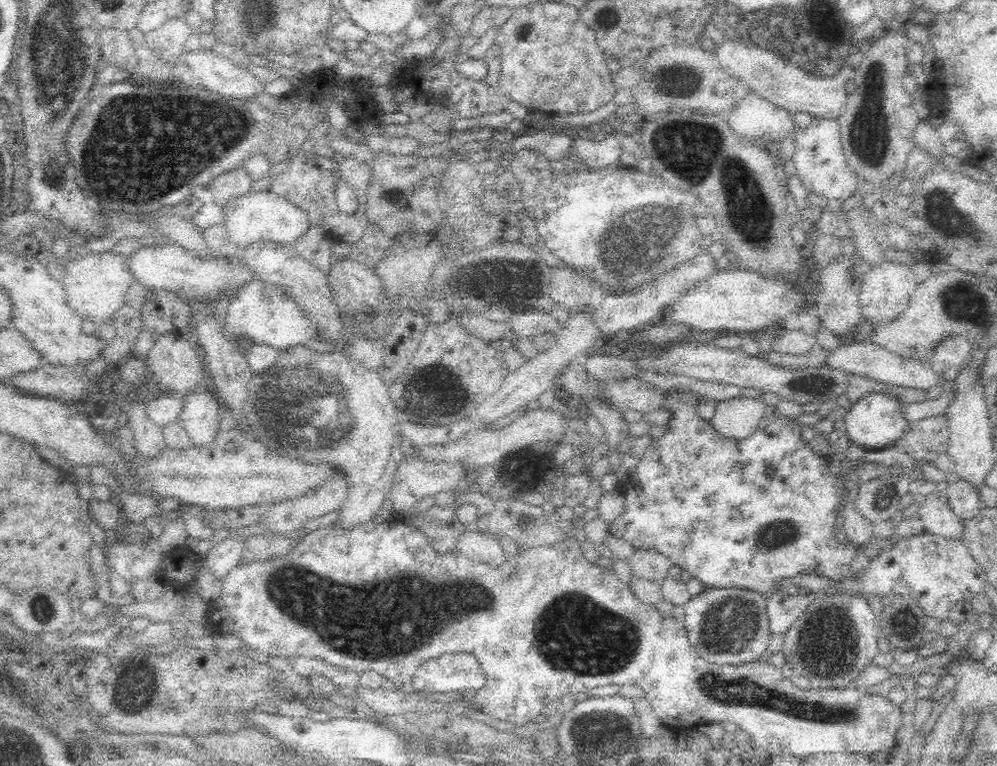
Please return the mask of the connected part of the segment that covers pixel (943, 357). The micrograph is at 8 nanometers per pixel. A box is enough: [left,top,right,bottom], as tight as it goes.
[929,333,971,385]

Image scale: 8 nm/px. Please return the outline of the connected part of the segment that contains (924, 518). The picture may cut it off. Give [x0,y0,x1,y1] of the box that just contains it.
[918,490,964,540]

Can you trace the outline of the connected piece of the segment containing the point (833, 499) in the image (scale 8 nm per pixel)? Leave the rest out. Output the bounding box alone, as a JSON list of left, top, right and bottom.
[608,389,858,597]

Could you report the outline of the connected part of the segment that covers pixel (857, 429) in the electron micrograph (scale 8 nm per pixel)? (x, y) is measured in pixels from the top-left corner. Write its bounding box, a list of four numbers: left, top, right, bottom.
[844,391,908,450]

